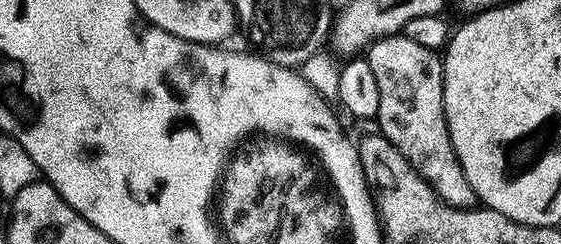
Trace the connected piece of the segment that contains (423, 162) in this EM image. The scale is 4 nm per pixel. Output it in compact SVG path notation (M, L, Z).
M387 35L370 43L364 55L368 65L372 65L372 73L376 77L376 86L380 89L380 109L376 116L377 130L402 156L414 166L432 185L436 194L453 207L473 207L476 196L472 185L468 185L468 177L464 177L464 169L456 157L456 149L452 145L452 137L448 133L448 121L444 113L444 81L442 80L442 59L439 52L424 49L424 45L416 45L405 35Z

